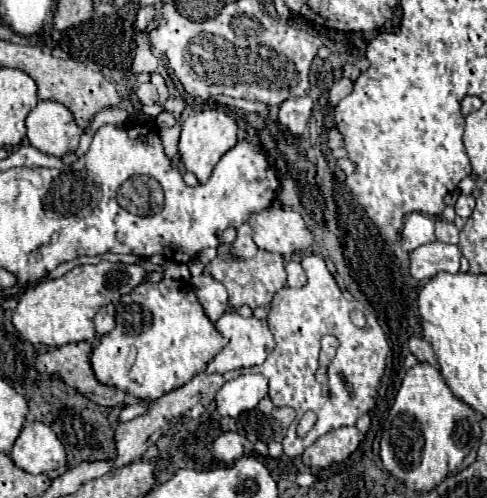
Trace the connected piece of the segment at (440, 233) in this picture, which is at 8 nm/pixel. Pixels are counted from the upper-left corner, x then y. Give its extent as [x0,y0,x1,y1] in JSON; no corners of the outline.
[436,220,458,244]

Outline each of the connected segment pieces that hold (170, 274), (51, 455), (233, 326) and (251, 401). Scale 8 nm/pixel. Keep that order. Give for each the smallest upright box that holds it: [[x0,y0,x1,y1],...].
[[164,262,190,280],[10,422,66,474],[206,310,276,372],[216,374,268,416]]

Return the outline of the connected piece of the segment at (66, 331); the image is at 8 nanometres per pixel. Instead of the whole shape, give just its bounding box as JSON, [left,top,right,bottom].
[12,262,148,346]

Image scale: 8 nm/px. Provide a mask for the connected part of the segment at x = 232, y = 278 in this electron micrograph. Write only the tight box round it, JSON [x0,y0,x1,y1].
[206,244,286,310]

